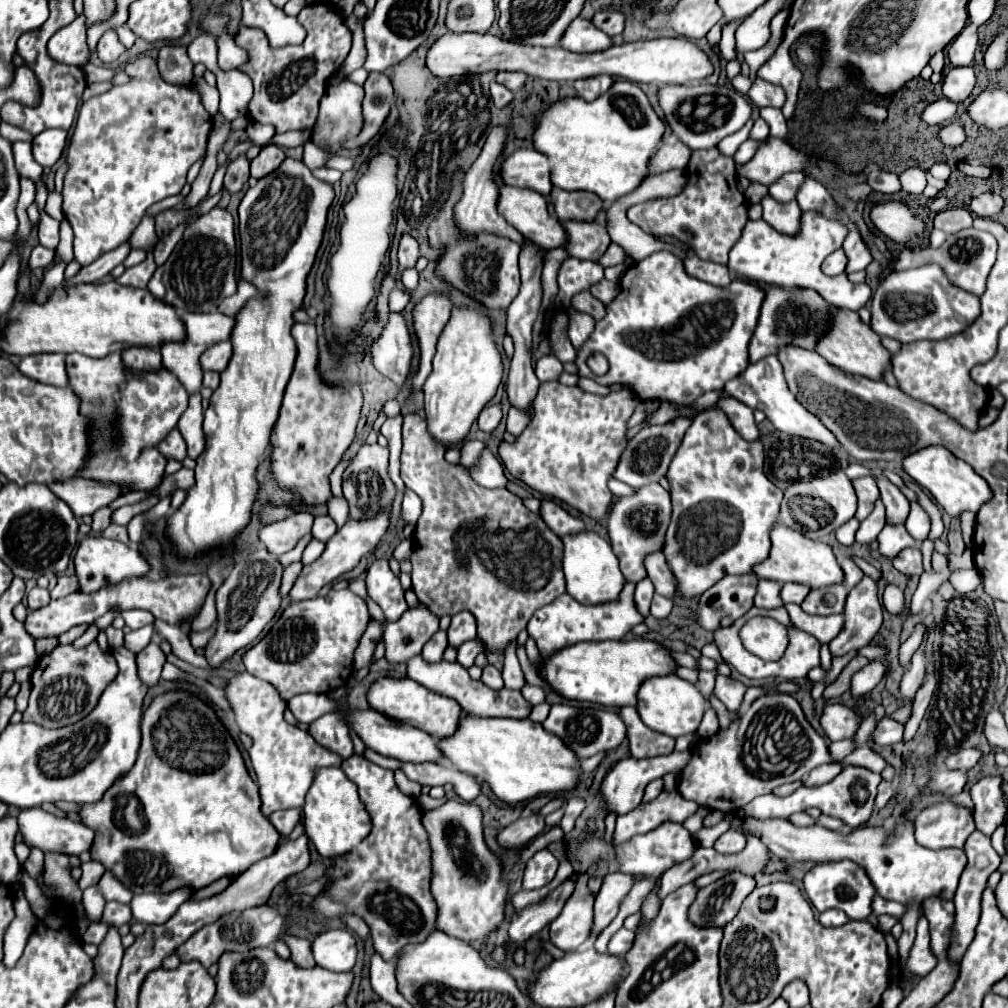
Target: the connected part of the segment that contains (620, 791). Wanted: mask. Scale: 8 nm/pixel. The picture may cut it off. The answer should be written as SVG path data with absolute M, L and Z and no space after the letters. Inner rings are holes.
M674 749L674 753L670 753L666 757L652 757L652 759L628 757L628 759L618 761L600 785L600 795L602 795L602 801L606 803L608 813L616 813L616 815L630 813L634 807L640 805L642 795L644 795L644 787L650 781L664 777L666 773L674 773L674 771L678 773L678 771L682 771L682 765L686 765L686 763L688 763L688 751L676 751L676 749Z

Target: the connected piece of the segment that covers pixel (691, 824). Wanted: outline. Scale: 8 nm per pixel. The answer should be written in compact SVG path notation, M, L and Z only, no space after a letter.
M699 806L697 812L690 816L683 826L691 833L694 834L702 828L703 818L708 814L709 809L706 807Z

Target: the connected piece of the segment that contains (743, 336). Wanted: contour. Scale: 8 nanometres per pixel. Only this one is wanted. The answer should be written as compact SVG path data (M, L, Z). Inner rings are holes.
M654 251L652 255L648 255L644 261L638 261L634 263L632 267L628 267L628 273L622 277L620 281L620 293L618 297L614 297L614 301L610 301L610 305L606 305L606 315L604 319L596 321L596 327L594 327L594 333L588 337L588 341L582 345L582 349L576 351L576 367L578 367L578 375L580 377L590 377L594 379L596 383L600 385L614 385L614 383L624 383L628 387L632 387L634 395L640 399L640 401L658 401L658 399L666 399L666 401L672 401L672 403L680 403L680 405L686 405L686 403L692 403L696 401L702 393L706 391L718 391L724 387L726 381L730 381L732 377L740 375L746 367L748 367L748 343L750 343L750 337L756 329L756 323L758 323L758 313L760 313L760 305L764 301L764 291L760 287L754 287L752 283L746 283L742 279L734 279L728 287L716 287L716 285L708 285L696 277L690 277L686 271L684 271L684 265L682 261L670 253L670 251ZM592 351L598 351L602 355L608 357L610 361L610 369L606 375L598 377L594 375L588 365L586 365L586 357L592 353Z

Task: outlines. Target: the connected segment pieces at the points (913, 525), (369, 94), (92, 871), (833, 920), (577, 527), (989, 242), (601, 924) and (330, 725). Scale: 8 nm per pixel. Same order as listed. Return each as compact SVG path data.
M912 501L910 503L910 515L908 515L908 533L918 539L918 541L924 541L930 533L930 517L928 513L916 503Z
M370 73L364 83L364 101L362 101L364 125L358 137L346 141L346 145L340 145L338 149L328 149L326 153L336 153L340 149L354 149L364 145L368 139L372 139L380 131L384 119L388 117L392 99L394 99L394 91L390 79L384 73Z
M90 861L90 863L82 863L82 877L80 877L80 889L86 889L86 887L90 887L90 885L94 885L94 883L98 883L100 881L100 877L104 875L104 865L102 863L98 863L98 861Z
M828 909L828 911L824 911L824 913L820 915L820 923L822 923L824 927L840 927L840 925L844 925L844 923L848 923L848 921L850 921L848 915L842 913L842 911L838 911L838 909Z
M542 499L540 501L540 517L546 521L546 525L558 535L568 535L568 533L580 533L584 531L584 523L578 517L572 517L564 507L554 503L552 499Z
M974 227L970 229L962 229L958 233L952 233L948 235L944 247L938 247L938 249L932 249L932 247L920 247L920 249L912 249L912 247L902 247L900 255L898 255L898 261L894 263L892 271L902 271L902 269L908 269L912 267L912 263L938 263L946 275L954 281L954 285L958 285L960 289L966 289L968 293L974 293L974 295L982 295L986 291L986 277L992 269L997 257L998 243L993 235L990 233L982 233Z
M618 873L602 879L602 889L594 901L594 933L590 933L590 937L598 937L598 933L610 925L618 913L620 899L630 891L632 885L632 875Z
M334 711L312 721L308 727L308 733L314 737L314 741L318 741L318 745L338 753L342 759L348 759L354 755L350 733L342 717L338 717L338 713Z

